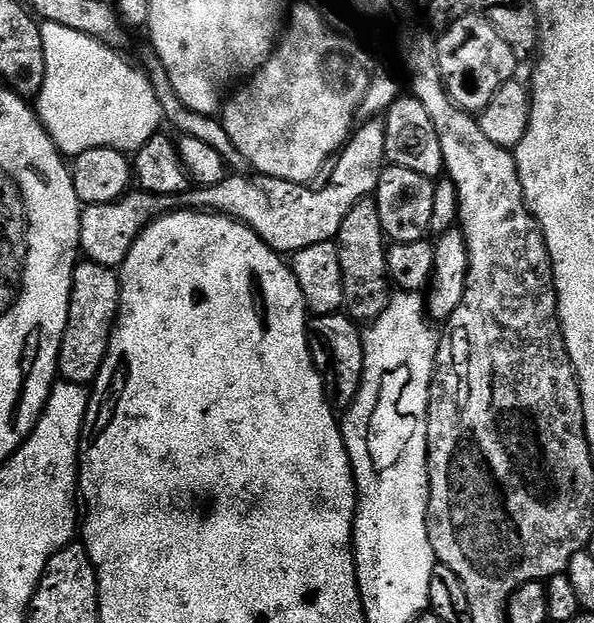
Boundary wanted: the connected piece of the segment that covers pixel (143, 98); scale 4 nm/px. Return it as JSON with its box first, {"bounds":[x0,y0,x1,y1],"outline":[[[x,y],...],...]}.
{"bounds":[40,29,162,157],"outline":[[[54,29],[45,36],[44,39],[44,50],[51,60],[54,59],[58,63],[66,63],[66,67],[70,70],[70,75],[54,75],[54,73],[47,74],[46,82],[40,92],[41,98],[46,98],[46,119],[44,115],[44,123],[54,130],[54,143],[53,146],[57,150],[61,151],[63,156],[76,157],[80,153],[84,153],[88,149],[93,147],[114,147],[117,151],[123,153],[133,153],[138,148],[145,145],[153,135],[159,134],[160,128],[158,127],[162,123],[162,103],[158,100],[158,95],[154,92],[154,87],[137,71],[134,67],[129,67],[124,60],[121,59],[119,52],[112,47],[105,47],[105,45],[98,39],[94,39],[91,35],[81,35],[78,31],[63,31],[61,29]]]}

